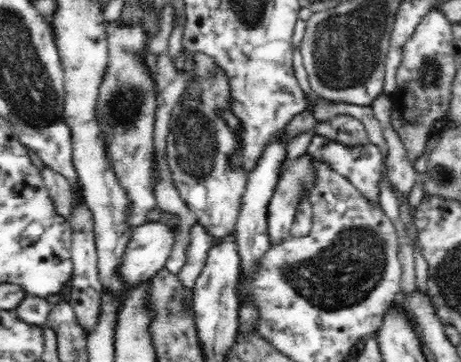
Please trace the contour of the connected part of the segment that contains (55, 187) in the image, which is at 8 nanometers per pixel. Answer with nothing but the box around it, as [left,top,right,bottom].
[41,165,74,220]

